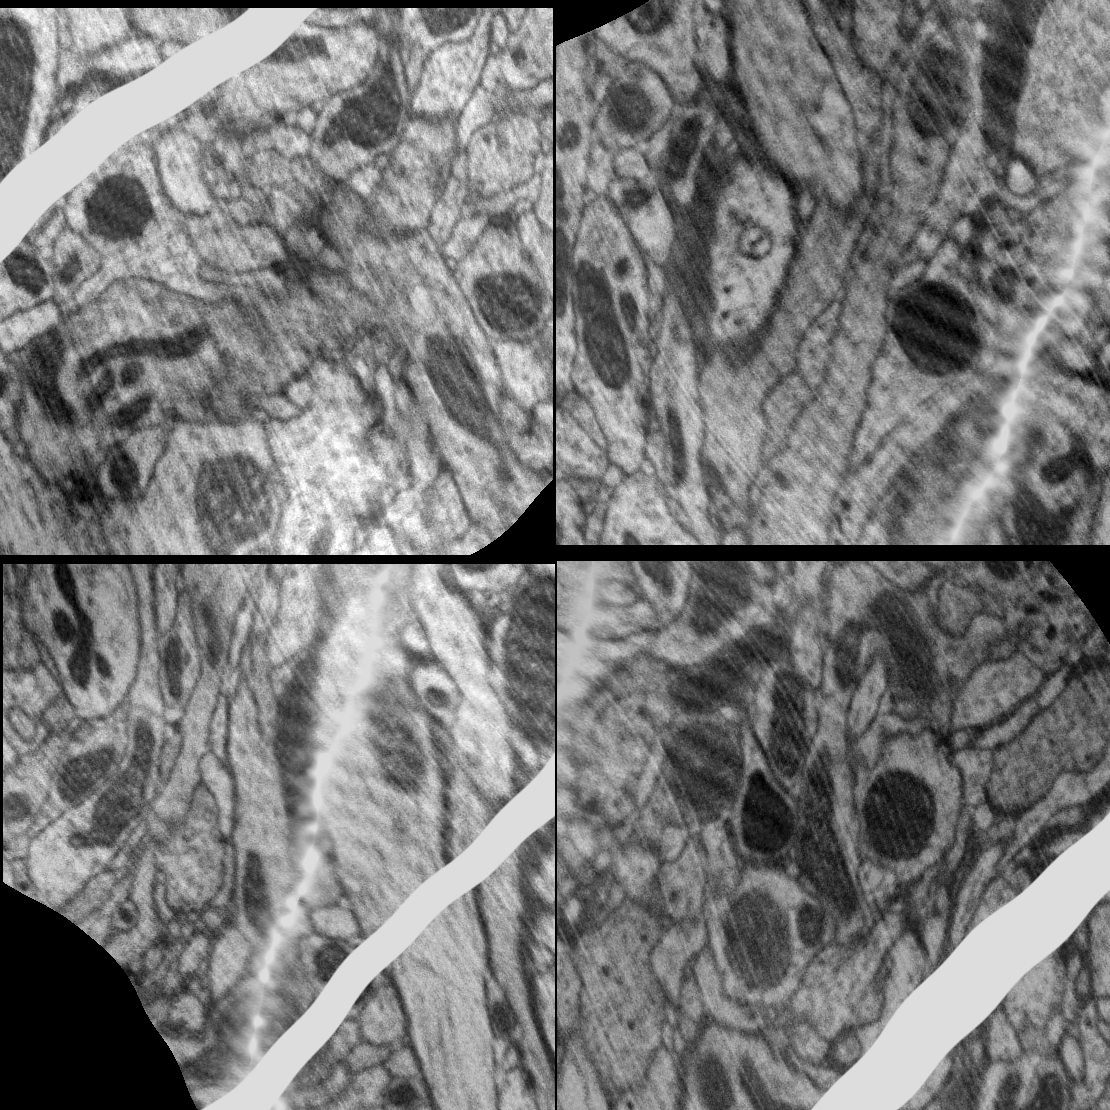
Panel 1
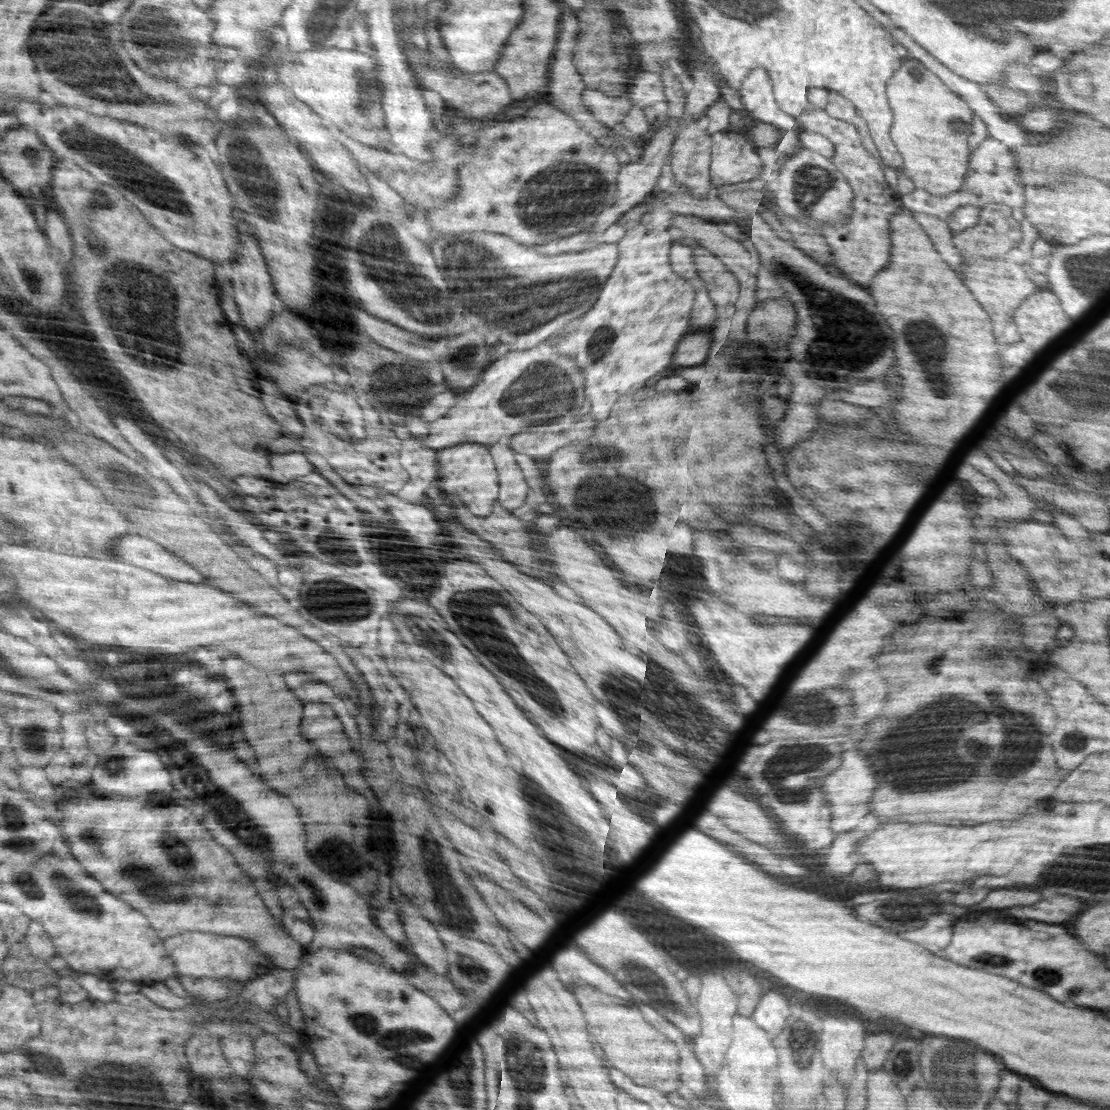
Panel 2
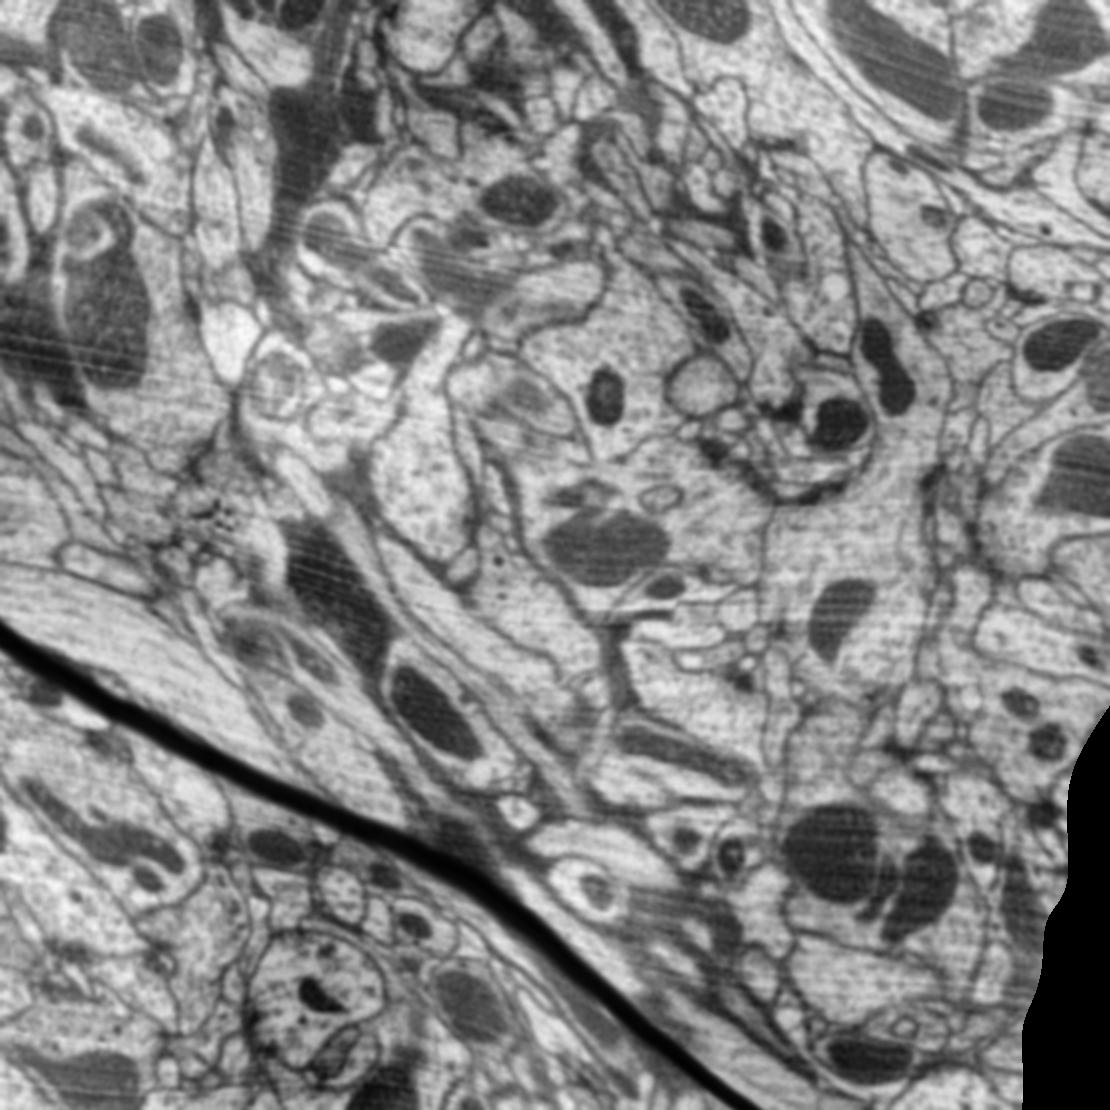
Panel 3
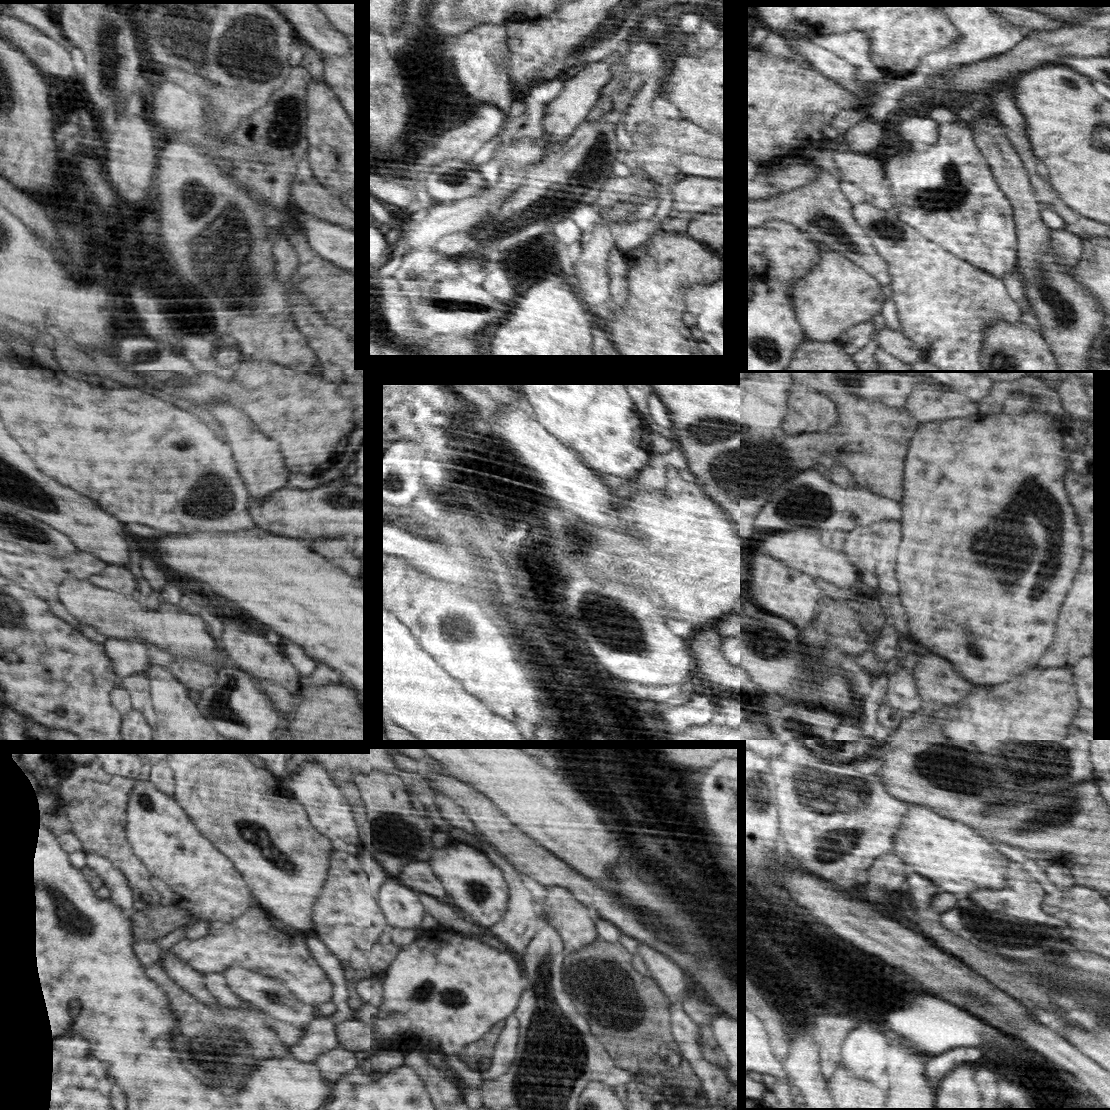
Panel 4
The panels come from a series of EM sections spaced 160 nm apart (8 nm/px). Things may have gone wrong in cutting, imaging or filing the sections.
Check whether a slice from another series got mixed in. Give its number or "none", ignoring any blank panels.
none

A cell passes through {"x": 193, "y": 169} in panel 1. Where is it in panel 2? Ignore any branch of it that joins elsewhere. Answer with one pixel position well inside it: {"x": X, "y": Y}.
{"x": 770, "y": 595}

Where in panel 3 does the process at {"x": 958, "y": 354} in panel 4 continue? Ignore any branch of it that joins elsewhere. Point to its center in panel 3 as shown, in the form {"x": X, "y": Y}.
{"x": 779, "y": 350}

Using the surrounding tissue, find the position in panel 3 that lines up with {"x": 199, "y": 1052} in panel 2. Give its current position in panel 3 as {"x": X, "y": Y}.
{"x": 169, "y": 1036}

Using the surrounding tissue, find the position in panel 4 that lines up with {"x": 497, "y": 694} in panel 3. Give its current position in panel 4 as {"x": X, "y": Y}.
{"x": 687, "y": 602}

